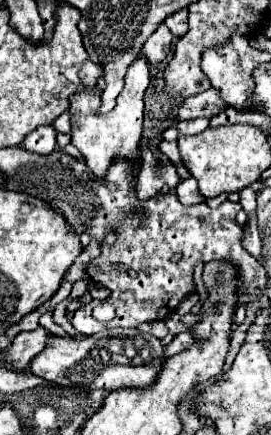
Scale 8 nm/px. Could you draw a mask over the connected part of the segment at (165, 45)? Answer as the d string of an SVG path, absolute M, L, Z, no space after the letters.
M162 23L154 33L152 37L146 41L144 49L142 49L142 55L146 57L148 65L158 65L162 63L172 51L172 33L170 29Z

